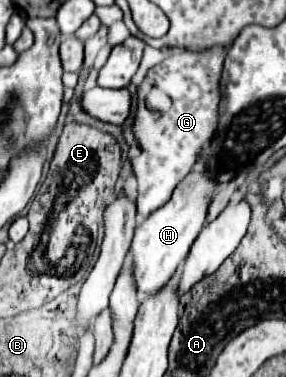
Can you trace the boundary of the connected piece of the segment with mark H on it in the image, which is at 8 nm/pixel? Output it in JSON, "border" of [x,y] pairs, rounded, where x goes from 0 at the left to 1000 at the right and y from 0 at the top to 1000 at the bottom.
{"border":[[[692,438],[678,454],[664,454],[664,464],[650,464],[636,475],[636,485],[622,485],[594,533],[573,538],[566,549],[552,549],[524,576],[510,576],[476,602],[455,676],[469,692],[469,740],[476,740],[490,788],[503,788],[503,777],[524,782],[524,777],[566,767],[580,756],[580,745],[594,745],[608,735],[615,708],[629,703],[636,687],[650,687],[671,645],[685,639],[685,629],[699,623],[699,613],[720,592],[727,544],[741,533],[755,496],[762,496],[762,480],[734,475],[734,464],[713,454],[713,443]]]}

